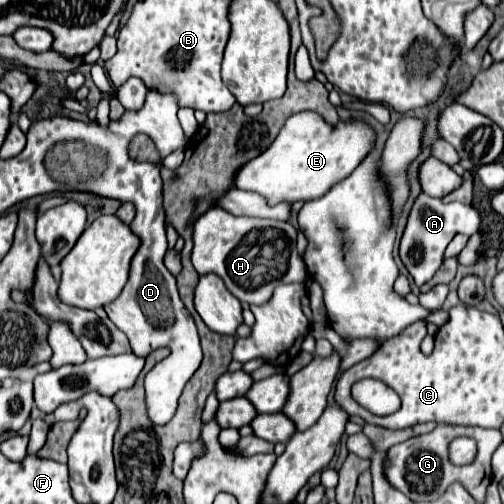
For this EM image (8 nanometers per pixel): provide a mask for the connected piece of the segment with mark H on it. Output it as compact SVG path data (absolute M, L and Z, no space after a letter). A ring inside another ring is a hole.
M215 207L195 221L193 237L191 263L197 273L219 275L241 303L263 305L271 299L277 285L307 279L307 267L297 255L297 229L291 223L247 215L235 217Z

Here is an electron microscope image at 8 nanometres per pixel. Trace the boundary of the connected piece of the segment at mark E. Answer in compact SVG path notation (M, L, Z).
M301 111L287 119L269 149L237 171L235 185L237 189L265 195L271 205L279 201L319 199L325 191L329 191L329 187L333 187L333 183L345 179L345 175L351 175L361 159L373 151L375 139L375 129L363 119L329 125L319 113Z

